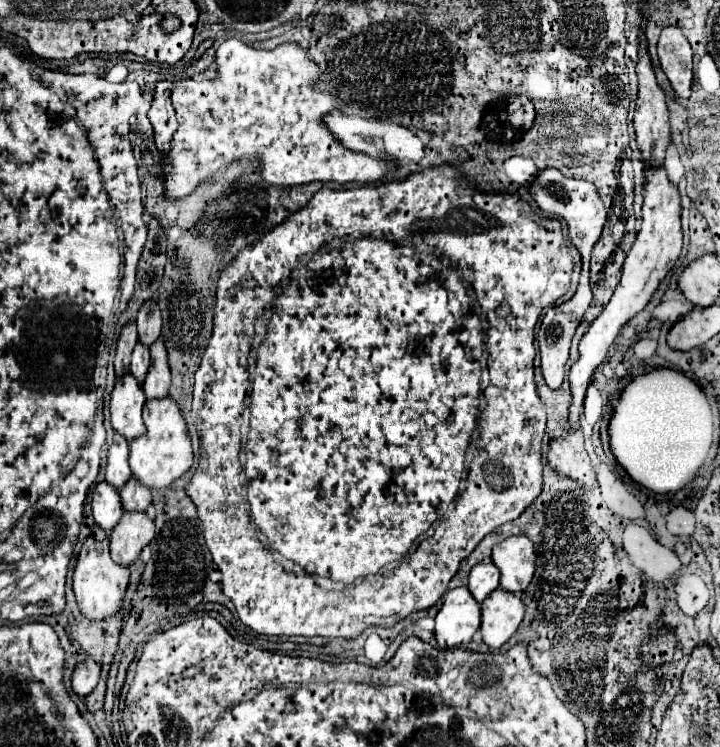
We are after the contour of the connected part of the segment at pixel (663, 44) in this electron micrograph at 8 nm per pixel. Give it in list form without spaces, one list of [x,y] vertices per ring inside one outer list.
[[[666,26],[660,34],[658,42],[658,56],[662,70],[666,72],[672,88],[678,96],[690,98],[692,88],[692,48],[690,42],[684,38],[680,28]]]

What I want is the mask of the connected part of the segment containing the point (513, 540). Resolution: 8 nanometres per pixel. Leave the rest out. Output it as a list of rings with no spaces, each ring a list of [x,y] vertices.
[[[510,536],[502,540],[494,546],[492,560],[502,574],[500,588],[508,592],[522,592],[532,582],[536,572],[536,552],[530,538]]]

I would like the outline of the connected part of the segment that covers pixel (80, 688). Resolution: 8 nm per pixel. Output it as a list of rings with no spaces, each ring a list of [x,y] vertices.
[[[94,660],[78,662],[72,672],[72,690],[80,698],[88,696],[94,690],[94,686],[98,684],[98,676],[100,676],[100,664],[96,664]]]

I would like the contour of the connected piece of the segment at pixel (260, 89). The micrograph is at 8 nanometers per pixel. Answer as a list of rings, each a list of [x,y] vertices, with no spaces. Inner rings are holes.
[[[230,38],[216,50],[218,76],[214,80],[158,82],[148,120],[154,126],[156,146],[162,152],[166,196],[184,198],[200,180],[222,164],[260,154],[262,176],[274,186],[320,182],[376,182],[394,170],[394,164],[344,148],[322,124],[322,116],[340,106],[330,92],[316,92],[310,80],[318,68],[296,44],[276,50],[256,50]]]

